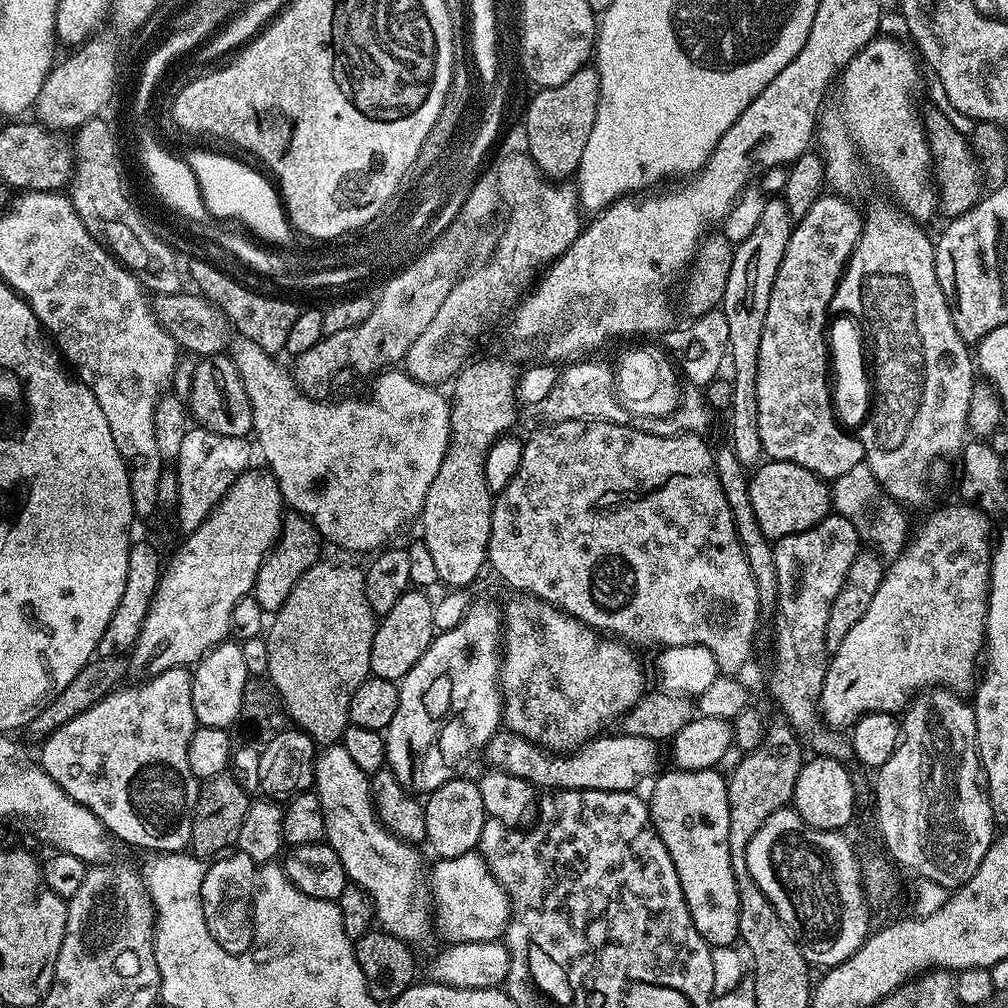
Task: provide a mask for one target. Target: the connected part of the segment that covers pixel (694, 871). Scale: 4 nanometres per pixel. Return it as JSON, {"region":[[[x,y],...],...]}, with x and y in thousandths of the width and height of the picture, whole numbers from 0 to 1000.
{"region":[[[710,762],[700,764],[685,764],[677,766],[666,764],[660,770],[650,771],[651,779],[645,790],[647,817],[657,831],[665,851],[669,855],[669,863],[673,867],[673,875],[677,879],[677,887],[681,891],[681,899],[685,903],[685,911],[696,927],[696,931],[706,940],[729,938],[734,924],[732,923],[732,879],[728,875],[728,863],[724,859],[724,800],[722,799],[722,775]]]}

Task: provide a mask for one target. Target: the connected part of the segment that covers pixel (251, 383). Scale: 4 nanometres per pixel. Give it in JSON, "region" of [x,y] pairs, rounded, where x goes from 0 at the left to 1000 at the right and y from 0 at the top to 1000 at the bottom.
{"region":[[[237,336],[229,344],[228,352],[234,360],[236,371],[242,380],[244,395],[248,395],[250,404],[250,429],[258,436],[256,448],[262,451],[265,467],[276,478],[278,488],[282,491],[283,501],[289,507],[296,508],[304,513],[317,529],[322,537],[334,540],[337,544],[342,544],[345,548],[365,548],[372,549],[380,545],[386,539],[388,532],[393,532],[405,519],[412,517],[416,513],[417,507],[421,504],[423,490],[427,478],[431,478],[431,470],[435,470],[435,462],[438,462],[440,452],[444,449],[445,438],[448,436],[448,406],[442,393],[437,390],[430,382],[420,381],[405,372],[401,367],[381,367],[368,378],[369,390],[362,397],[337,397],[334,401],[324,401],[326,398],[321,395],[306,393],[297,383],[294,382],[291,370],[286,369],[280,362],[274,361],[275,354],[269,349],[260,347],[256,339],[248,339],[244,336]]]}

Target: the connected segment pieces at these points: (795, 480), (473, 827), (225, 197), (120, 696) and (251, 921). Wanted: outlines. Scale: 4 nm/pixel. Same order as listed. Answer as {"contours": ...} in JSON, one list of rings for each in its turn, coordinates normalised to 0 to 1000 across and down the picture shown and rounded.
{"contours":[[[[763,455],[755,459],[745,469],[742,489],[744,502],[748,502],[748,514],[752,514],[752,522],[756,522],[756,530],[767,538],[810,523],[825,504],[822,481],[804,466],[779,456]]],[[[471,773],[444,774],[424,787],[420,799],[423,808],[423,837],[429,840],[430,850],[438,853],[454,851],[475,838],[482,807],[478,800],[478,784]]],[[[209,149],[186,152],[185,158],[188,169],[192,169],[192,177],[200,188],[200,196],[211,215],[239,218],[248,229],[257,228],[258,218],[266,214],[266,206],[274,204],[274,194],[266,190],[266,183],[262,183],[258,175],[250,175],[246,167],[238,167],[238,163],[230,163],[230,159],[218,159],[218,154]]],[[[170,663],[164,667],[158,667],[155,671],[147,671],[144,676],[144,679],[135,679],[132,683],[127,683],[128,681],[116,683],[105,692],[101,692],[101,696],[89,700],[85,708],[77,708],[77,712],[69,712],[65,720],[43,731],[41,738],[44,739],[40,742],[40,750],[38,746],[38,757],[46,768],[50,768],[50,772],[54,772],[54,776],[58,776],[58,780],[62,780],[62,784],[65,784],[65,788],[69,788],[69,792],[73,792],[81,800],[88,802],[107,820],[108,826],[116,834],[124,833],[125,836],[132,837],[135,841],[148,841],[151,847],[182,845],[190,835],[190,805],[194,799],[199,779],[199,775],[195,774],[188,764],[188,752],[187,751],[188,732],[196,721],[190,695],[190,668],[187,663]]],[[[234,843],[209,855],[199,851],[198,861],[202,861],[202,865],[198,865],[198,881],[194,881],[194,901],[198,901],[202,925],[206,925],[206,933],[210,933],[222,948],[238,952],[238,948],[246,948],[246,944],[254,940],[254,925],[258,925],[258,917],[252,912],[252,891],[256,882],[262,881],[262,860]]]]}

